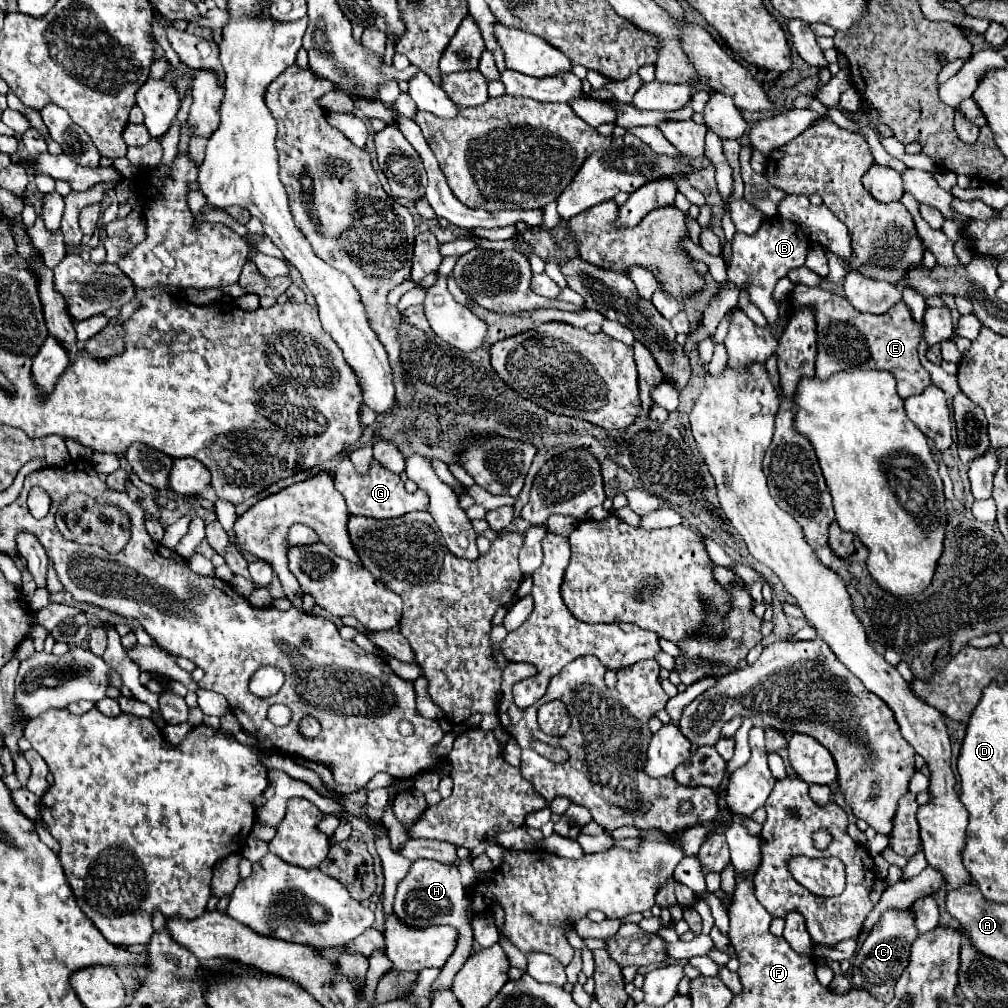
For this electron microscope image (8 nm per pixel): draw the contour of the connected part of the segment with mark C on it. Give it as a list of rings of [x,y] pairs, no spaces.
[[[889,908],[887,912],[883,912],[883,916],[879,918],[879,924],[871,928],[869,936],[863,940],[861,948],[855,954],[855,960],[851,966],[851,976],[855,986],[871,994],[887,994],[889,988],[895,984],[899,972],[907,968],[911,944],[915,942],[917,936],[919,932],[915,928],[915,914],[911,912],[911,908],[905,908],[905,910]]]

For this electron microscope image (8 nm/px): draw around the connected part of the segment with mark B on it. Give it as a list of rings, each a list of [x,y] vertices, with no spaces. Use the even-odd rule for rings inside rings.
[[[779,216],[773,220],[765,220],[763,226],[751,236],[747,236],[743,232],[735,232],[735,236],[733,236],[733,242],[731,242],[733,254],[731,254],[731,262],[727,266],[727,278],[739,290],[747,292],[749,300],[763,312],[763,316],[767,318],[771,328],[777,328],[781,322],[779,308],[777,308],[775,300],[771,298],[771,292],[779,278],[787,276],[791,270],[805,264],[807,248],[809,248],[809,238],[803,234],[803,230],[797,224],[783,220]]]

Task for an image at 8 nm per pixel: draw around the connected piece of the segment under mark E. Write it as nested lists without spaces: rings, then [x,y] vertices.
[[[795,286],[791,294],[793,310],[811,308],[817,322],[817,378],[827,380],[839,370],[887,370],[897,380],[897,392],[905,400],[915,396],[931,384],[929,372],[921,366],[917,356],[917,344],[923,328],[913,320],[909,308],[899,302],[885,314],[865,314],[829,290],[817,290],[807,286]]]

